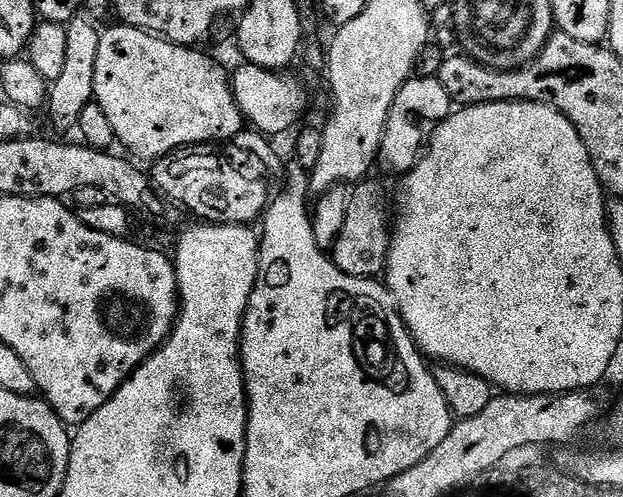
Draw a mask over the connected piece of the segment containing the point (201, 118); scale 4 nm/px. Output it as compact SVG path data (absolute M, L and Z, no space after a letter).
M124 24L116 25L111 27L109 31L106 29L99 40L99 56L95 60L95 92L93 96L99 104L99 108L103 108L104 114L107 115L107 121L111 123L111 128L115 131L117 142L120 145L125 145L130 150L130 152L128 151L130 155L138 154L138 156L133 156L138 159L149 158L148 160L156 160L162 158L164 154L173 153L174 150L200 147L197 146L200 142L228 143L235 135L246 129L247 123L244 116L239 112L239 104L235 104L230 71L228 69L225 71L211 55L204 54L204 49L192 46L176 46L166 38L150 34L147 30L140 30L134 26Z

